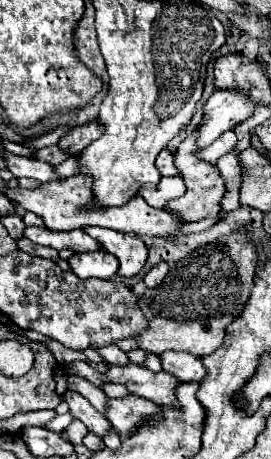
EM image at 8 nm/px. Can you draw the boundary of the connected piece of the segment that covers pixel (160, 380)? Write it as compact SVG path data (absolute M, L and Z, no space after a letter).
M129 364L129 366L111 366L109 376L113 382L121 382L135 396L153 400L157 406L177 408L175 388L181 384L169 372L151 372L145 366Z

